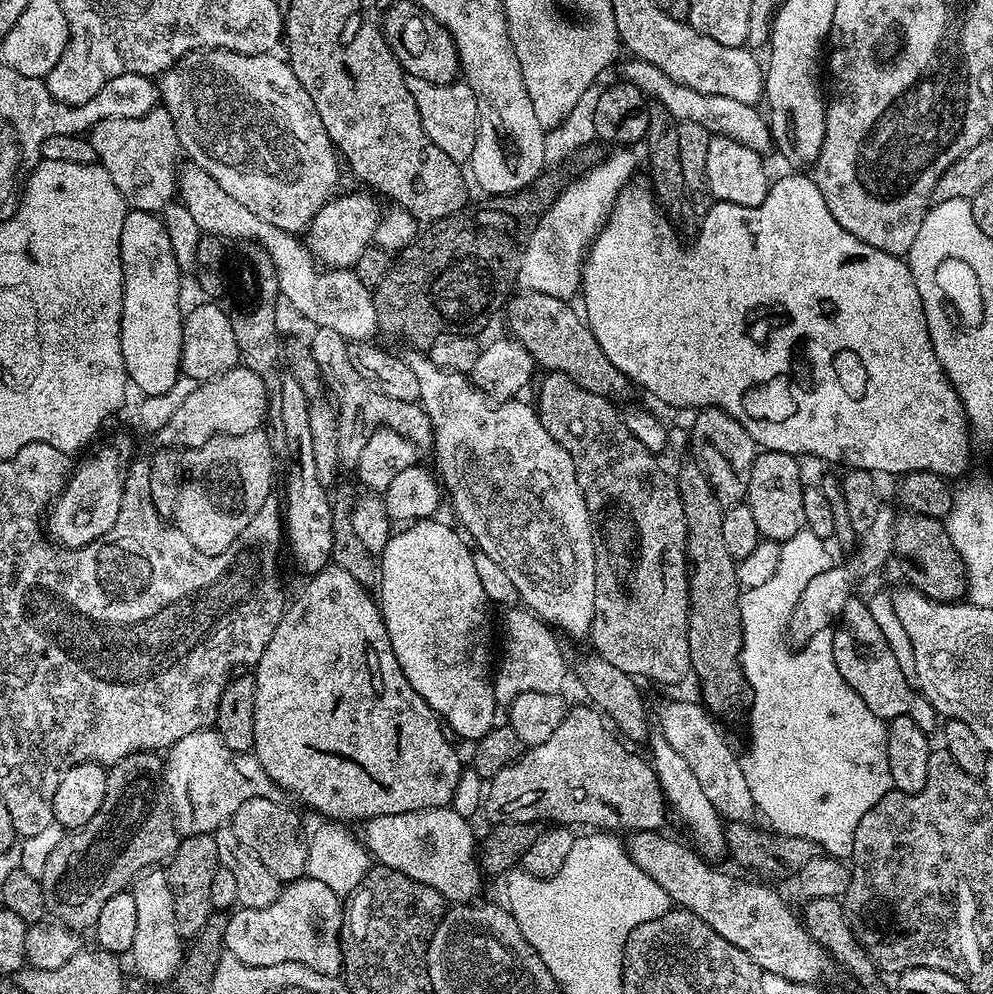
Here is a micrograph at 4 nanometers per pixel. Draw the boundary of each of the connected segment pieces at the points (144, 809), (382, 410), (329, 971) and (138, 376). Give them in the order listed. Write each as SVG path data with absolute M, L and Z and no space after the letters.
M135 752L111 765L106 798L98 806L98 814L86 826L65 834L46 859L39 878L44 902L65 928L91 929L102 902L125 891L141 872L163 865L176 853L182 837L176 831L169 801L152 781L152 776L159 777L163 771L164 760L154 752Z
M316 328L313 333L310 347L314 362L317 363L327 391L332 391L331 399L338 409L340 438L345 445L362 445L379 428L389 428L406 438L418 450L432 448L432 420L419 403L398 402L398 398L390 398L390 394L382 394L373 384L366 382L366 378L362 378L362 374L354 370L348 353L349 341L342 334L338 334L338 330Z
M299 878L285 883L280 889L278 898L258 914L229 915L226 926L226 938L223 947L231 955L242 962L256 966L274 966L282 962L294 962L306 966L310 970L318 970L318 974L339 977L342 972L342 954L340 953L340 928L344 925L344 904L326 882L318 882L311 878Z
M128 210L124 213L122 222L122 238L120 239L120 257L122 258L122 270L124 271L124 305L122 306L122 318L120 319L120 345L122 346L122 362L128 371L128 378L133 389L136 388L144 396L153 396L154 394L166 394L170 386L182 375L180 359L182 358L183 344L183 319L182 309L180 310L180 279L182 273L178 262L174 258L174 246L170 246L170 234L166 234L166 226L159 215L151 212L138 212Z

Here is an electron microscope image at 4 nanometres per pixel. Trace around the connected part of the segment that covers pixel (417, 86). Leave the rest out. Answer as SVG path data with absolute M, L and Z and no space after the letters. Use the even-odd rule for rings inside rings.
M411 75L408 76L408 89L410 94L414 94L414 102L418 106L418 114L430 142L434 142L434 146L438 146L442 154L450 154L450 158L458 162L471 161L476 135L480 133L478 98L474 90L470 90L466 82L435 84Z

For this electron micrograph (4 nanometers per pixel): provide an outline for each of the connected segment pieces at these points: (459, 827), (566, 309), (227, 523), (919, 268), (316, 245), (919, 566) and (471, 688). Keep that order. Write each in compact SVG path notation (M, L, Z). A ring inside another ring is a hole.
M455 807L446 808L424 808L420 812L407 812L406 814L394 814L393 816L379 816L378 818L370 818L363 821L364 836L362 835L362 843L368 849L368 855L377 865L385 868L393 868L402 874L406 874L410 878L414 878L414 882L422 882L426 886L430 886L434 890L438 890L438 894L444 896L448 902L472 902L477 899L476 896L480 892L480 876L482 877L482 869L478 863L478 836L472 833L472 828L468 825L468 820L460 812L455 812Z
M520 290L507 301L508 328L511 335L530 353L537 365L544 367L545 373L561 372L566 374L582 390L598 394L613 402L621 402L631 394L633 385L602 354L602 346L594 338L579 311L576 312L564 300L551 296L548 292ZM516 296L516 297L515 297Z
M264 430L255 432L247 432L246 434L238 434L237 436L218 435L210 438L210 442L206 442L202 446L185 451L182 456L182 479L180 488L176 492L176 510L174 513L175 527L180 529L182 534L186 534L186 538L190 538L190 542L194 542L194 546L198 546L198 550L202 550L206 554L213 556L214 554L222 554L228 548L231 548L241 536L247 532L250 526L250 518L254 518L262 509L264 504L273 495L272 493L272 446L268 442L269 433Z
M941 200L929 207L926 218L922 222L922 230L918 230L918 238L914 238L914 246L910 246L906 257L907 266L918 286L918 298L922 298L922 306L925 310L946 310L956 304L956 302L944 302L952 298L944 290L938 278L942 278L942 268L948 262L962 262L962 264L970 262L968 256L960 252L960 238L966 234L956 234L956 230L974 221L976 219L968 200Z
M358 192L350 196L337 195L329 199L327 204L323 204L318 214L314 214L311 224L306 229L306 247L323 267L355 269L358 258L362 258L364 251L373 243L382 210L376 206L377 197L367 195Z
M907 510L901 511L892 528L894 542L892 547L897 557L909 560L907 583L917 588L924 596L941 602L956 602L965 595L966 573L964 563L950 542L950 534L943 519L926 516Z
M433 518L409 523L407 526L401 527L404 529L401 532L399 529L386 542L383 552L378 557L378 589L380 588L380 596L378 592L378 603L380 613L384 616L384 625L390 634L390 642L394 646L394 654L398 658L398 666L402 666L402 674L406 674L410 686L414 686L414 690L418 690L421 698L436 711L437 716L440 717L441 721L453 733L456 731L462 739L475 742L483 738L497 723L496 711L498 711L498 705L496 703L496 695L492 689L492 678L494 675L494 640L492 644L492 620L488 617L490 601L486 590L482 590L482 582L478 578L478 570L474 570L474 566L472 565L473 549L471 547L467 548L464 545L465 537L459 531L456 533L454 529L447 528L446 525L439 524L438 521L439 519Z

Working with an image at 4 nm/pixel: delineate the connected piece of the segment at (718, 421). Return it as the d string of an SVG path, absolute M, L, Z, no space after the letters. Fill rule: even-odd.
M713 407L702 408L695 413L695 416L696 421L692 424L692 452L697 457L693 457L695 457L700 468L706 474L706 478L710 482L710 486L714 490L718 502L722 506L741 503L748 494L750 466L756 457L758 445L754 442L754 438L750 438L746 426L742 426L742 422L738 422L726 410Z

